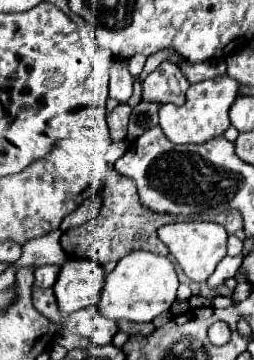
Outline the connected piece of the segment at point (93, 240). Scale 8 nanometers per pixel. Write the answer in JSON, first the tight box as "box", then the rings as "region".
{"box":[60,171,178,265],"region":[[[110,171],[110,173],[106,173],[106,179],[104,179],[102,209],[100,209],[98,217],[80,227],[68,229],[62,235],[60,243],[70,259],[80,257],[80,259],[96,261],[100,265],[106,265],[110,261],[120,261],[132,249],[146,249],[146,251],[154,251],[154,253],[162,255],[162,253],[168,253],[168,249],[158,239],[156,231],[162,225],[174,223],[174,221],[178,221],[178,217],[168,215],[168,213],[156,213],[156,211],[150,211],[144,205],[140,205],[134,181],[118,175],[116,171]]]}

